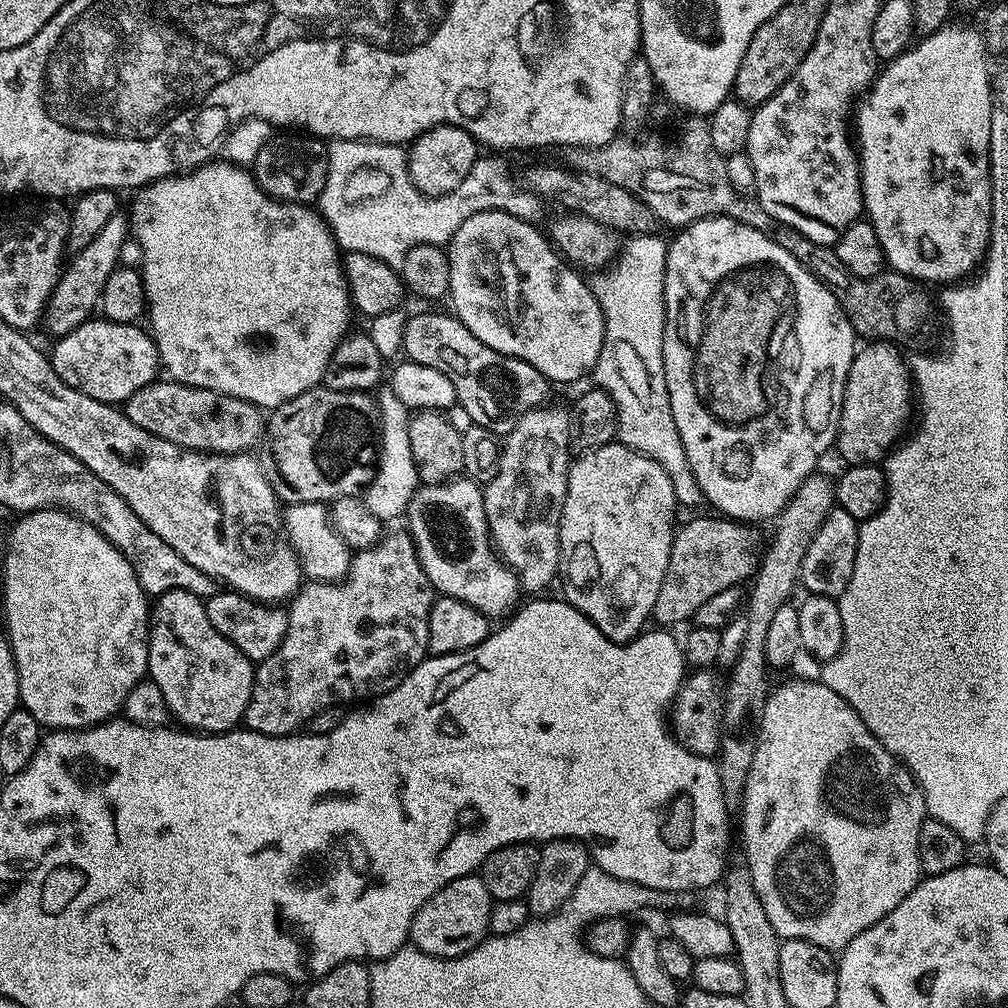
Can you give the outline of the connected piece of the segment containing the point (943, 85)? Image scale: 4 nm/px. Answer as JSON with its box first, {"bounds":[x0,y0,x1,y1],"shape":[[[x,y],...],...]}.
{"bounds":[854,22,994,286],"shape":[[[949,22],[937,32],[929,32],[923,37],[924,41],[920,45],[909,47],[907,52],[903,52],[895,60],[889,60],[883,65],[882,71],[877,75],[873,85],[864,93],[862,99],[854,108],[854,144],[858,149],[858,159],[860,161],[860,185],[862,186],[862,194],[864,195],[864,212],[869,224],[874,226],[874,234],[878,234],[878,242],[884,251],[884,259],[887,267],[893,272],[901,272],[903,276],[912,277],[913,281],[924,282],[920,280],[937,280],[940,286],[948,286],[953,282],[963,281],[965,278],[971,277],[973,273],[981,267],[982,261],[988,251],[988,239],[990,238],[990,230],[992,229],[992,183],[990,182],[990,118],[992,117],[992,109],[994,107],[994,80],[988,77],[988,58],[990,52],[986,47],[984,33],[979,27],[971,28],[968,24],[955,24]]]}

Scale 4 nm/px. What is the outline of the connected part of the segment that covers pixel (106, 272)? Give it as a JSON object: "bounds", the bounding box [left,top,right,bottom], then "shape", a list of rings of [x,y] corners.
{"bounds":[46,214,129,337],"shape":[[[117,214],[110,218],[110,222],[106,222],[106,226],[102,226],[102,230],[98,230],[98,234],[94,234],[90,246],[71,257],[70,263],[60,275],[56,289],[52,291],[52,299],[46,309],[46,325],[53,332],[53,337],[65,336],[97,311],[102,286],[106,286],[106,278],[110,278],[110,274],[120,264],[122,246],[129,238],[129,217]]]}

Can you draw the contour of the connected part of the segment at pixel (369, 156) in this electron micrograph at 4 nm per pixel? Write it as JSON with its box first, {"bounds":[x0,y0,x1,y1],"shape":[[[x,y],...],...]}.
{"bounds":[318,140,546,270],"shape":[[[333,140],[328,144],[328,173],[326,186],[318,201],[318,211],[332,230],[332,237],[345,253],[357,251],[373,255],[388,263],[395,270],[404,264],[406,254],[414,246],[423,244],[447,245],[454,238],[458,226],[479,212],[505,212],[519,220],[539,221],[546,208],[545,201],[526,190],[519,179],[508,173],[508,164],[503,155],[477,155],[474,166],[466,178],[450,194],[427,196],[414,186],[408,169],[408,153],[398,144],[379,144],[376,140]]]}

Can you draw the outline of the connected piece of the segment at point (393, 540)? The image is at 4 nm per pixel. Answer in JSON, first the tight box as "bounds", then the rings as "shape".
{"bounds":[243,530,434,736],"shape":[[[404,530],[392,532],[389,536],[388,533],[381,535],[380,541],[374,546],[359,549],[353,555],[348,575],[344,577],[342,582],[335,584],[321,584],[319,582],[305,583],[290,601],[290,607],[287,609],[288,629],[278,646],[278,650],[274,650],[272,656],[259,661],[258,667],[255,669],[252,682],[252,697],[248,703],[248,707],[244,711],[243,727],[249,732],[261,732],[267,736],[290,736],[299,733],[303,729],[300,727],[303,724],[305,727],[322,710],[337,706],[348,706],[351,700],[368,702],[377,696],[385,696],[390,690],[397,688],[405,676],[413,668],[418,667],[429,655],[428,619],[430,618],[433,599],[434,589],[432,583],[426,578],[426,570],[422,570],[422,562],[416,553],[416,543],[413,542],[412,537]]]}

